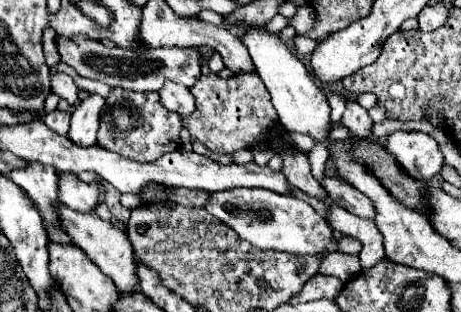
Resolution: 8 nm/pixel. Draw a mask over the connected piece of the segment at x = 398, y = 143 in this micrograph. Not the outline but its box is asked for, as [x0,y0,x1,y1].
[385,132,443,182]

